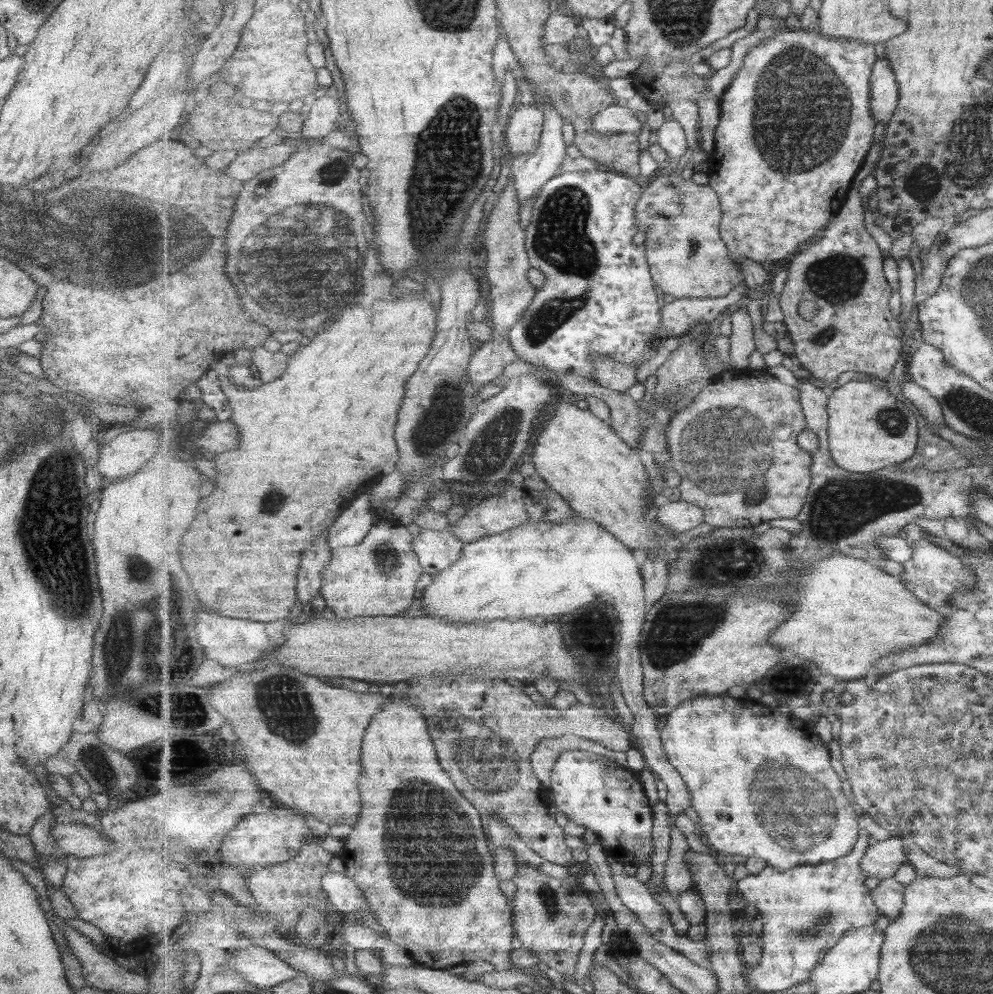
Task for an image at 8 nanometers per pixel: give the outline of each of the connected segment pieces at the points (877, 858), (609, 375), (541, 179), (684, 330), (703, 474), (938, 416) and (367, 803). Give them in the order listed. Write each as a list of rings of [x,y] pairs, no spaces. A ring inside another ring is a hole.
[[[891,836],[882,841],[874,840],[862,858],[862,869],[867,876],[888,879],[908,862],[903,838]]]
[[[592,354],[592,365],[596,368],[595,382],[601,386],[622,393],[627,392],[631,386],[637,384],[637,367],[639,364],[623,364],[614,360],[612,356]]]
[[[544,98],[541,107],[543,108],[546,118],[539,148],[536,148],[535,152],[522,154],[511,161],[510,175],[513,176],[513,181],[515,181],[515,191],[519,193],[519,203],[521,204],[525,204],[529,198],[539,195],[543,187],[545,187],[551,179],[555,179],[555,177],[561,175],[561,165],[566,162],[567,144],[565,144],[565,140],[563,140],[563,138],[565,138],[565,136],[563,136],[563,126],[565,126],[565,124],[563,124],[564,118],[550,103],[548,98]]]
[[[746,280],[735,287],[727,296],[719,298],[681,298],[666,299],[666,304],[661,308],[662,328],[659,338],[669,336],[683,336],[690,332],[690,328],[702,318],[712,321],[722,318],[727,314],[727,309],[737,304],[749,290]]]
[[[767,369],[721,372],[693,401],[672,416],[666,428],[671,455],[669,464],[681,476],[678,486],[681,500],[700,506],[705,515],[704,522],[718,528],[740,523],[759,526],[761,522],[775,518],[797,519],[812,485],[814,458],[798,442],[806,427],[798,387],[785,384]],[[739,448],[747,450],[747,456],[735,456],[737,452],[731,452]]]
[[[913,379],[909,381],[903,380],[901,392],[931,426],[947,425],[940,402],[926,388],[917,384]]]
[[[389,695],[386,697],[387,703],[379,715],[373,717],[370,727],[367,729],[363,741],[363,776],[359,777],[361,782],[361,792],[363,792],[363,810],[358,814],[359,822],[352,827],[355,830],[344,839],[344,851],[341,856],[345,864],[345,874],[352,878],[357,886],[365,893],[371,912],[371,918],[379,920],[379,924],[391,934],[388,936],[399,946],[406,948],[414,958],[417,965],[423,967],[447,969],[448,967],[472,963],[478,960],[487,960],[496,966],[496,970],[517,970],[522,967],[512,963],[510,954],[514,950],[511,942],[516,936],[514,927],[514,909],[511,902],[503,894],[500,887],[500,879],[496,875],[496,868],[493,866],[493,854],[487,846],[487,838],[481,826],[480,810],[457,789],[454,780],[447,774],[447,771],[440,763],[438,752],[434,740],[431,738],[427,718],[423,716],[421,709],[410,700],[406,700],[406,695]]]

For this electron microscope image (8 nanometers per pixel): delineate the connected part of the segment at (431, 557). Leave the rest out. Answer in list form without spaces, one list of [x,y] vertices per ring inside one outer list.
[[[414,529],[414,549],[420,554],[422,567],[427,574],[448,569],[463,556],[464,542],[451,530]]]

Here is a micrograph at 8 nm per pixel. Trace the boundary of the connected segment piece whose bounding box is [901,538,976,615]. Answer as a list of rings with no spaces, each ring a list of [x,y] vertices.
[[[920,538],[912,545],[914,558],[903,564],[904,574],[901,578],[911,592],[914,592],[925,604],[937,612],[951,614],[952,594],[958,588],[972,588],[976,584],[974,574],[959,557],[951,555],[946,548],[935,544],[931,539]]]

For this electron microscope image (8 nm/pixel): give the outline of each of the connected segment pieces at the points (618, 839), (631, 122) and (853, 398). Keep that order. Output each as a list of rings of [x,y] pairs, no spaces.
[[[566,750],[553,767],[549,789],[553,805],[564,812],[568,820],[585,826],[590,835],[602,843],[608,856],[637,867],[650,864],[650,860],[653,860],[653,810],[639,779],[639,772],[599,753]]]
[[[612,104],[609,108],[602,110],[595,117],[594,127],[602,133],[620,135],[623,133],[641,134],[641,128],[646,125],[633,114],[628,106]]]
[[[867,380],[849,381],[833,390],[828,400],[830,414],[830,450],[836,463],[851,472],[875,472],[909,460],[918,450],[920,424],[913,409],[889,392],[886,386],[878,386]]]

